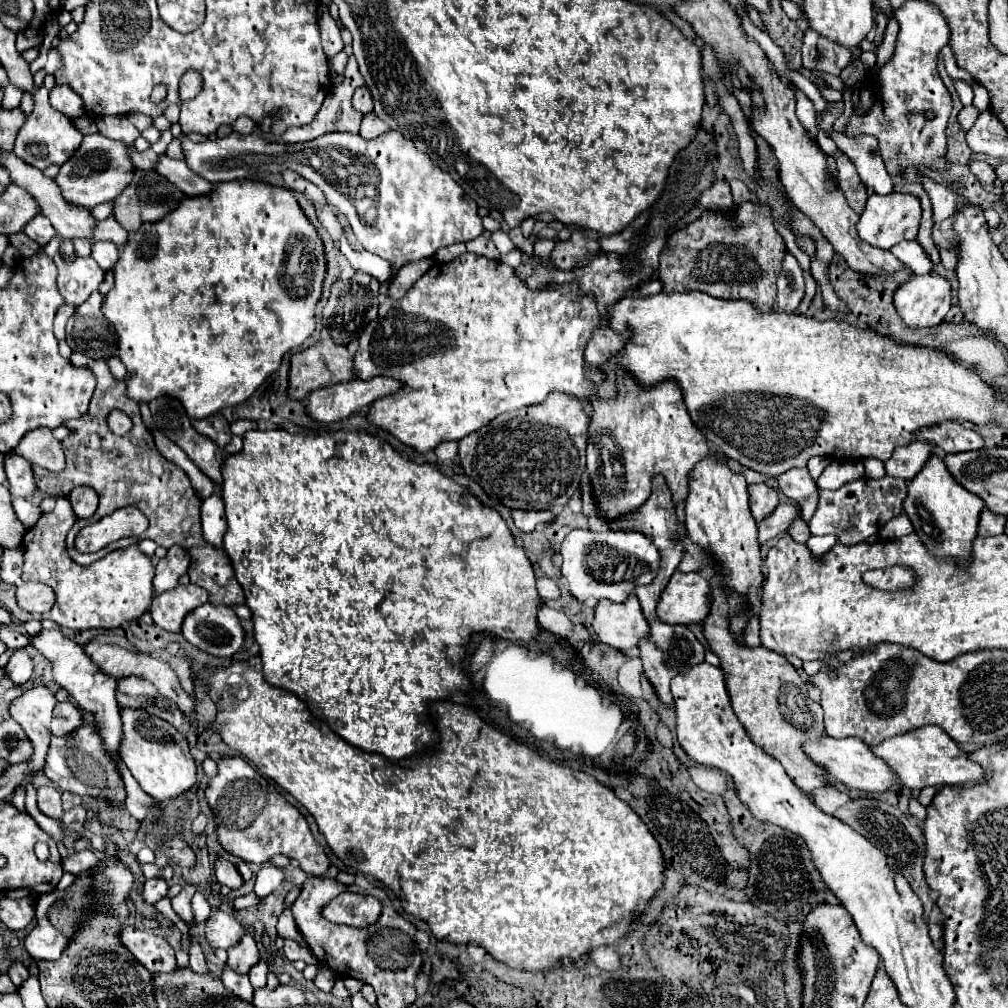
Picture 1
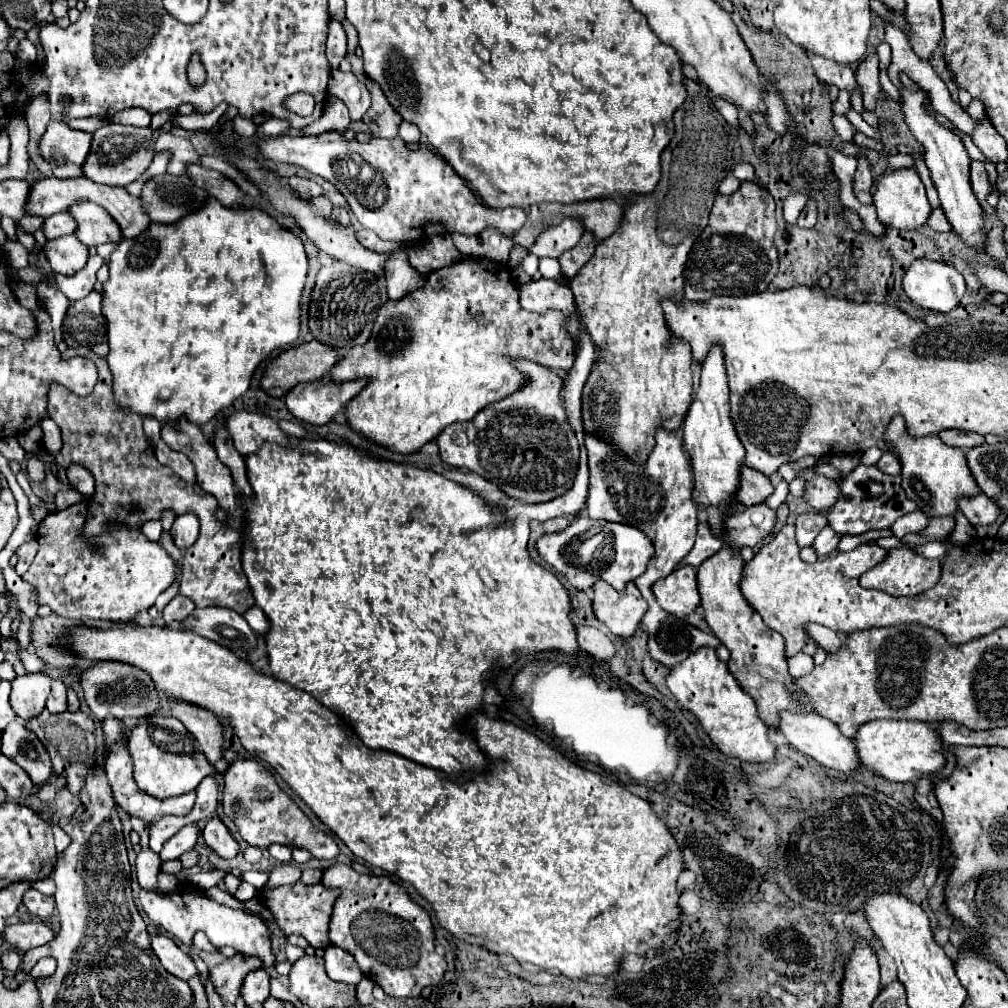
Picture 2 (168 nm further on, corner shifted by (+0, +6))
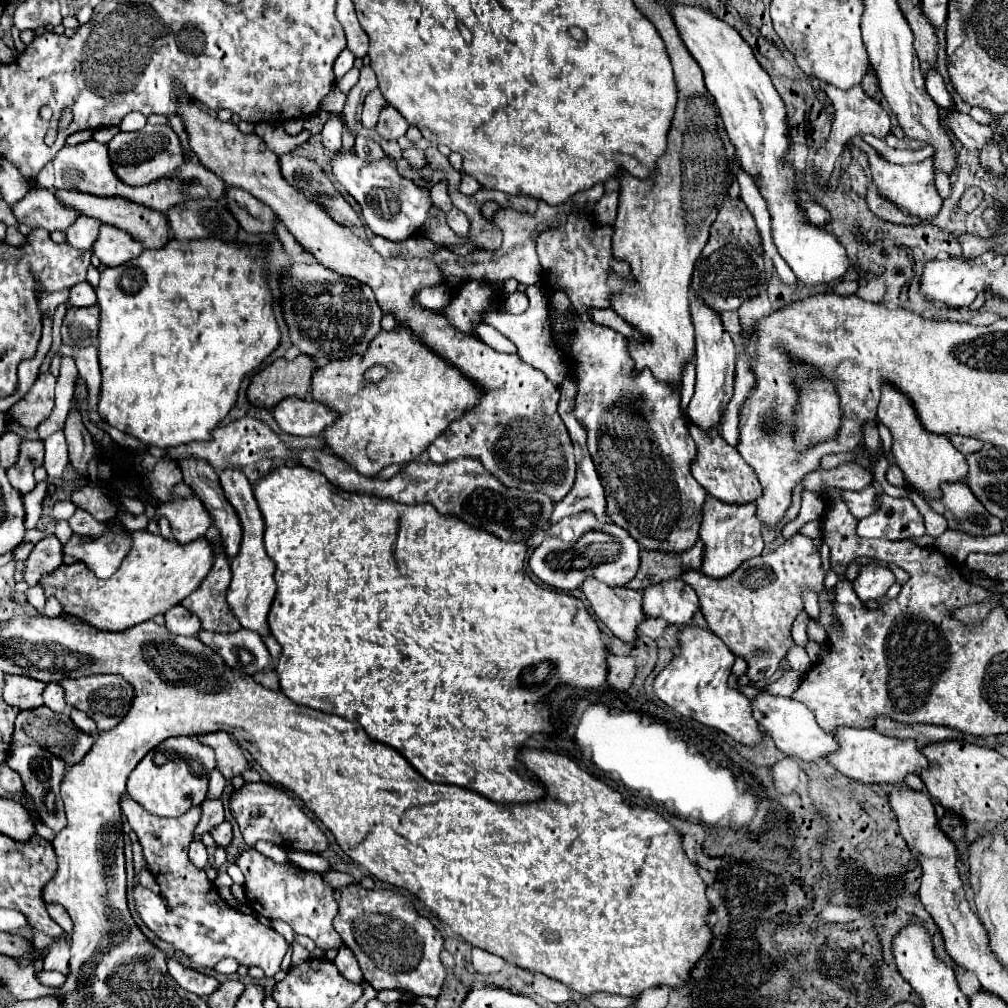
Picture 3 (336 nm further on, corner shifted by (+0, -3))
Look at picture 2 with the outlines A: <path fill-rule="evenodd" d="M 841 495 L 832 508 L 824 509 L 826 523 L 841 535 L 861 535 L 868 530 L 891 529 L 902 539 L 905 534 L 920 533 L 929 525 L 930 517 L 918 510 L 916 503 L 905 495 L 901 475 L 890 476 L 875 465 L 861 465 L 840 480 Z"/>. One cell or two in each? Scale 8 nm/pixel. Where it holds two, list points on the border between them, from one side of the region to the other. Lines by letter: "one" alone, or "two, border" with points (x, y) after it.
A: two, border (917, 510), (901, 515), (890, 528)

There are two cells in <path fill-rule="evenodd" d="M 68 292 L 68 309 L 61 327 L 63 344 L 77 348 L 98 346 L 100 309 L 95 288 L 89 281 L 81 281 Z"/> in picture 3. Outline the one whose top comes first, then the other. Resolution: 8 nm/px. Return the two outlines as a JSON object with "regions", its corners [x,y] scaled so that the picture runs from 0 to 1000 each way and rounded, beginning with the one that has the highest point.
{"regions":[[[[80,279],[76,283],[72,283],[67,290],[67,304],[83,306],[97,302],[94,286],[88,279]]],[[[98,302],[90,305],[67,304],[61,324],[61,336],[63,342],[70,344],[97,343],[99,323]]]]}

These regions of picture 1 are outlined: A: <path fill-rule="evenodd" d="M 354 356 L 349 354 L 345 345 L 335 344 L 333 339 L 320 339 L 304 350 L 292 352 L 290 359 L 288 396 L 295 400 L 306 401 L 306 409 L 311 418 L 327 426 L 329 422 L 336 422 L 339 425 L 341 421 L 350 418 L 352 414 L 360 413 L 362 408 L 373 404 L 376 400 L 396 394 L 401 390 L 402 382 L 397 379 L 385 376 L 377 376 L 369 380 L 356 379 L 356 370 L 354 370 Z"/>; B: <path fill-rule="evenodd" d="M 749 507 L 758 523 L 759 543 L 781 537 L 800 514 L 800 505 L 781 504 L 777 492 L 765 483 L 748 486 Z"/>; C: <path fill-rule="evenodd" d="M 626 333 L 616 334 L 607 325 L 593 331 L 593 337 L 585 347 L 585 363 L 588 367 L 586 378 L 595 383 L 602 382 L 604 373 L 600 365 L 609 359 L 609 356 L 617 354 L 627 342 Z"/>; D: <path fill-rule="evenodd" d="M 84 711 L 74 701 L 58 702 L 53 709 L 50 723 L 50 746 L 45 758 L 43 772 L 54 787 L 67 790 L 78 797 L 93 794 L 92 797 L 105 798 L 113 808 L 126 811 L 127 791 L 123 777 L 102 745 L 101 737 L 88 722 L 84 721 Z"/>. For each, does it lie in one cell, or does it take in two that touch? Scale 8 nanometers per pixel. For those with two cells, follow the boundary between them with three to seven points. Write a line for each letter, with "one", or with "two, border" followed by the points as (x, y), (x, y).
A: two, border (355, 379), (313, 389), (305, 398), (306, 400)
B: two, border (780, 503), (763, 521), (758, 523)
C: one
D: two, border (85, 722), (67, 735), (51, 736)

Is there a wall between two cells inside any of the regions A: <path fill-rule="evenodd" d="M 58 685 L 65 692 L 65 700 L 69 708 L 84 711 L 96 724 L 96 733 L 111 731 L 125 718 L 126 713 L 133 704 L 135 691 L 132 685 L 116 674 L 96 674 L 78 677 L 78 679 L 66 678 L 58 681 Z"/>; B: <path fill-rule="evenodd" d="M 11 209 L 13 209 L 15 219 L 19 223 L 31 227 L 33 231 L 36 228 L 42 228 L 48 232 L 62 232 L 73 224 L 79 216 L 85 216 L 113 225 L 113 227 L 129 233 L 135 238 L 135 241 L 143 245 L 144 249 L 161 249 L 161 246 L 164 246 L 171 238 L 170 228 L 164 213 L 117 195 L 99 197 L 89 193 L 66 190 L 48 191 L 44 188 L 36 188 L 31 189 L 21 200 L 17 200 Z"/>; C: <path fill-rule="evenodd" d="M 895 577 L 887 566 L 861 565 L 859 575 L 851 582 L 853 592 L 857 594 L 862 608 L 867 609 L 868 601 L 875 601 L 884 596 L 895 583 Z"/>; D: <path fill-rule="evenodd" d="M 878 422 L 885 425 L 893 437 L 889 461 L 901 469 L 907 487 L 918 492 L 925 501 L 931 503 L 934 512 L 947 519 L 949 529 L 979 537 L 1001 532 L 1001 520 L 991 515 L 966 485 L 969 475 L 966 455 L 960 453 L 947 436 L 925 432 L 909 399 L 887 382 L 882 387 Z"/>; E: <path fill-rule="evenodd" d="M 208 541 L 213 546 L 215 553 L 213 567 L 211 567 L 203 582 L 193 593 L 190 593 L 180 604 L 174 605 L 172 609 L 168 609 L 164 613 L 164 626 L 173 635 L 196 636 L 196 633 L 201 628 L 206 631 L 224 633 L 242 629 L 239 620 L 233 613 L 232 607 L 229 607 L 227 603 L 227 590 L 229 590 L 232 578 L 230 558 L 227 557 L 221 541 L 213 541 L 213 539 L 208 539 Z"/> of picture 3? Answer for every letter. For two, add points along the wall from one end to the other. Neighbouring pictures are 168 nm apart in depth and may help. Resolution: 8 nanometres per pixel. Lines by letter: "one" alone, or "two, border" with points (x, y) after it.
A: one
B: two, border (53, 191), (54, 196), (58, 200), (80, 215)
C: one
D: two, border (965, 483), (946, 483), (941, 488), (940, 499), (934, 500), (931, 503)
E: two, border (179, 604), (192, 612), (198, 618), (202, 627)

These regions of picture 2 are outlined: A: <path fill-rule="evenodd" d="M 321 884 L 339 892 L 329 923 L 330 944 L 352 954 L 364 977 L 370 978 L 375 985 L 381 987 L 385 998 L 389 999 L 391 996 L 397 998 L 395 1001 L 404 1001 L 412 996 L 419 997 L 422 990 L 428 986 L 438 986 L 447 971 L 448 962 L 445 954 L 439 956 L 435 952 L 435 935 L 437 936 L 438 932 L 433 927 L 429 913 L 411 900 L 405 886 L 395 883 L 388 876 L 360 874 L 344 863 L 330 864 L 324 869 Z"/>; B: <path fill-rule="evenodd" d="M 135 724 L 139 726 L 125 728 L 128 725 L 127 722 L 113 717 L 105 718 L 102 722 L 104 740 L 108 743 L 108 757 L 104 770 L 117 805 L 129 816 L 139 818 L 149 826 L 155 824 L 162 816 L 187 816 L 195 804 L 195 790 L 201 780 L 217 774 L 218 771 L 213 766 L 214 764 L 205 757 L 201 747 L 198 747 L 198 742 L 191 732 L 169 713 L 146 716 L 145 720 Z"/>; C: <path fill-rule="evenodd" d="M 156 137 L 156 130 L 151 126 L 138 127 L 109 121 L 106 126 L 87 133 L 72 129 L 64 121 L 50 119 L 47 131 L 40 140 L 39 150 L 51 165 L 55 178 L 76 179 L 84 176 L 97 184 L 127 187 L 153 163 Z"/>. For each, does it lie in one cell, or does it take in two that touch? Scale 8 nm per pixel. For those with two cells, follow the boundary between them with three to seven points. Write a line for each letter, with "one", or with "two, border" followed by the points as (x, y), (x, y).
A: one
B: two, border (130, 728), (126, 744), (131, 758), (132, 778), (140, 789), (159, 799), (194, 791)
C: two, border (92, 133), (89, 152), (81, 165), (83, 175)

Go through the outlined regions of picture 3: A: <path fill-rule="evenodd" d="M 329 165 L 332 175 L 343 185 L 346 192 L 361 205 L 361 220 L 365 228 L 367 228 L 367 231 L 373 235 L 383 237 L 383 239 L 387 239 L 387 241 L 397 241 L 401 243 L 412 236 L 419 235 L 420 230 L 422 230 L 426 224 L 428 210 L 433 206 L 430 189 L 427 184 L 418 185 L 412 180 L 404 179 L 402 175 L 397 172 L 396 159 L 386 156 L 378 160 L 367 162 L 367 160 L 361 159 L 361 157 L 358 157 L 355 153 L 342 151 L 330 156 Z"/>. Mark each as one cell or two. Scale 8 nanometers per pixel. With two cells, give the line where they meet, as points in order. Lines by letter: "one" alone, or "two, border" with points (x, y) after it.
A: one

